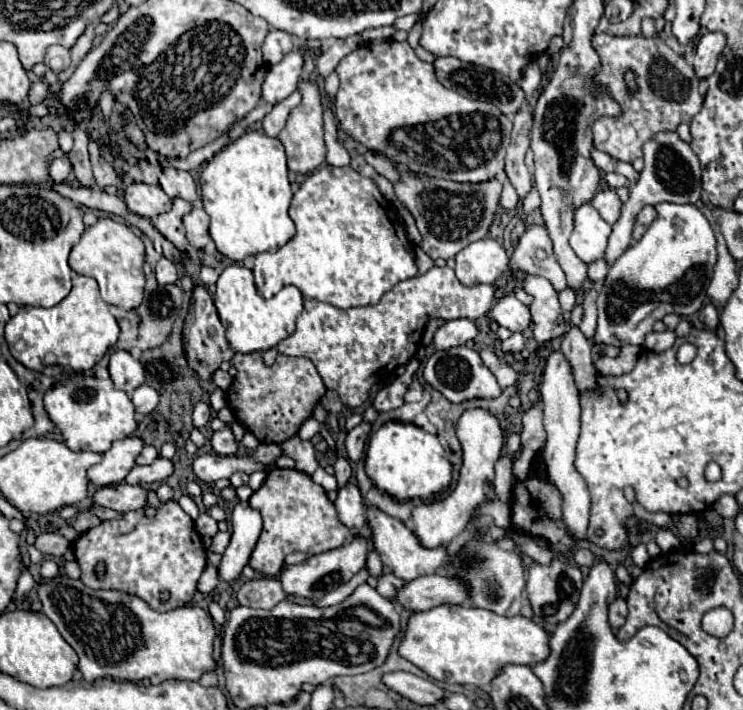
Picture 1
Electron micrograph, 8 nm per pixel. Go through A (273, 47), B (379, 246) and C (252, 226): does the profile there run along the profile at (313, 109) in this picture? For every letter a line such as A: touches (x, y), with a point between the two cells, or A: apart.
A: apart
B: touches (315, 169)
C: touches (285, 154)

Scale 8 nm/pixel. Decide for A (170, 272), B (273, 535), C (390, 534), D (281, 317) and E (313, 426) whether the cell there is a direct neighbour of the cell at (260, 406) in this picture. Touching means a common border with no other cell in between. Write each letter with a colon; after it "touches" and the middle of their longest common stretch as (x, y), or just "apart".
A: apart
B: apart
C: apart
D: touches (248, 353)
E: touches (302, 423)

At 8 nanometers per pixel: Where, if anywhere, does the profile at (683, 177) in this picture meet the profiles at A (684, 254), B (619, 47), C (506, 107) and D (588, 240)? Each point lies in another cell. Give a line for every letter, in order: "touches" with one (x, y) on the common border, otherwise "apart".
A: touches (676, 203)
B: touches (652, 136)
C: apart
D: touches (608, 240)

